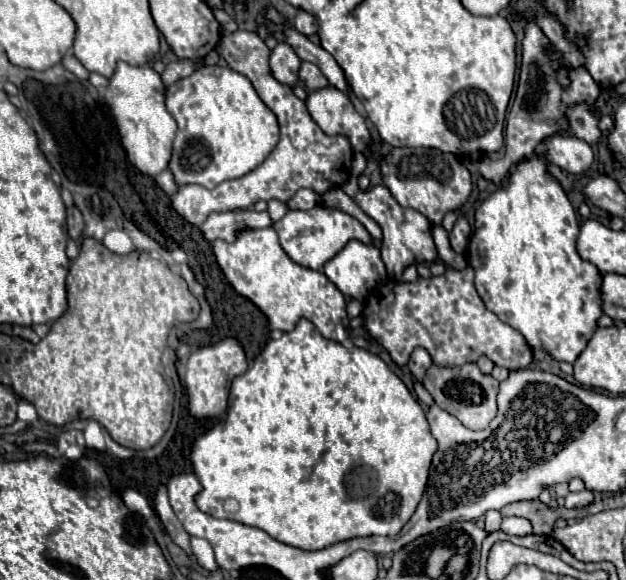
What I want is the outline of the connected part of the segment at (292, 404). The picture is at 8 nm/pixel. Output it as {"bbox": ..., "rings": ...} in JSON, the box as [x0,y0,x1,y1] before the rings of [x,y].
{"bbox":[191,318,437,550],"rings":[[[303,318],[297,322],[295,330],[285,332],[279,340],[269,340],[261,354],[252,361],[247,372],[243,376],[233,378],[229,390],[227,416],[223,416],[223,420],[213,424],[211,430],[207,430],[195,440],[191,448],[191,466],[201,484],[201,492],[195,496],[195,504],[199,510],[215,518],[227,518],[261,528],[271,538],[301,550],[323,550],[327,546],[333,546],[335,542],[351,540],[357,536],[395,536],[407,524],[423,496],[429,478],[431,456],[435,454],[435,450],[437,442],[431,436],[423,408],[411,396],[407,386],[387,368],[387,364],[367,349],[356,346],[347,348],[339,342],[323,338],[313,326],[313,322]]]}

